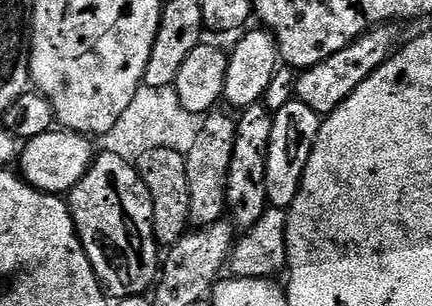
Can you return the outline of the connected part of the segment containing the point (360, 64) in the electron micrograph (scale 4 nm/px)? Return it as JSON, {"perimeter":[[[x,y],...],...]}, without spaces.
{"perimeter":[[[393,24],[375,26],[347,48],[335,52],[335,56],[315,64],[309,70],[300,71],[296,75],[296,101],[307,104],[307,108],[322,116],[335,112],[335,108],[339,108],[343,100],[347,100],[347,96],[351,96],[351,92],[355,92],[355,88],[359,88],[359,84],[363,84],[363,80],[372,76],[394,53],[398,45],[397,28]]]}

